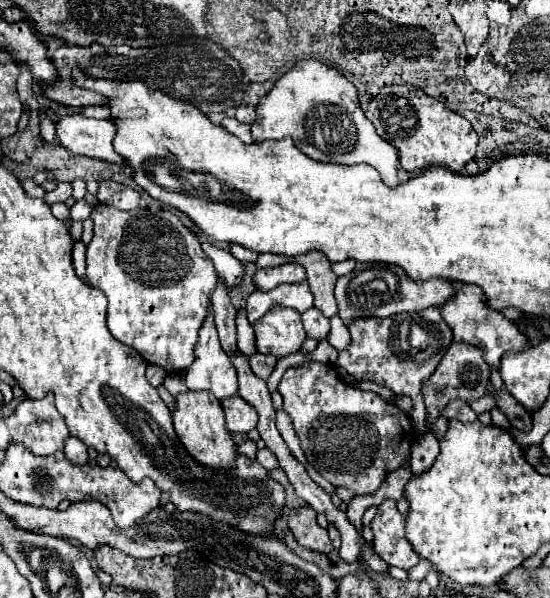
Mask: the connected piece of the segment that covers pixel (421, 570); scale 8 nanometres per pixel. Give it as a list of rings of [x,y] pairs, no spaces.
[[[423,558],[415,568],[411,568],[411,572],[409,572],[409,580],[423,580],[423,578],[427,576],[429,570],[433,570],[433,564],[431,564],[429,560]]]

